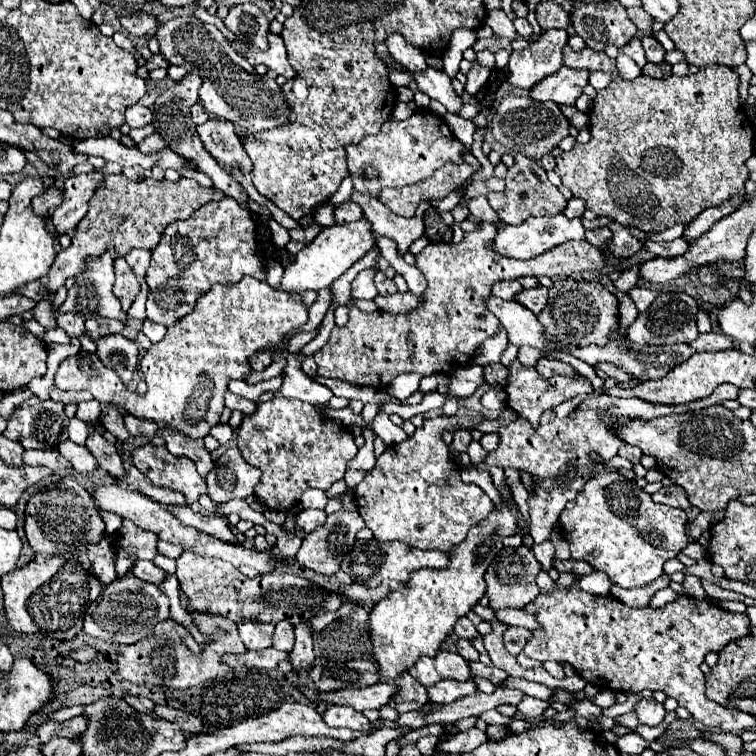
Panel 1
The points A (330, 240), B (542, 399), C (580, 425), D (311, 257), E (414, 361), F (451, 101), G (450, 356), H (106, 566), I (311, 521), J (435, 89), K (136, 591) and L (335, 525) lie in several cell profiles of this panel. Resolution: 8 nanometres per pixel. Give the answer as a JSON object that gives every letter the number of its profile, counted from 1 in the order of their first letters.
{"A":1,"B":2,"C":3,"D":1,"E":4,"F":5,"G":4,"H":6,"I":7,"J":5,"K":8,"L":9}

